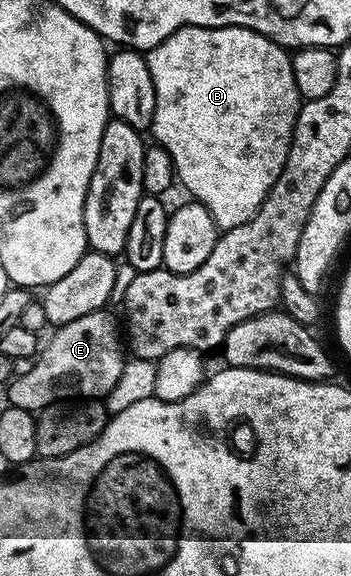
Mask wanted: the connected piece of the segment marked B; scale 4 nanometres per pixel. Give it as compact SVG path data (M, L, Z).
M184 25L179 27L163 43L159 43L153 49L144 54L145 62L151 73L151 83L155 85L155 119L151 130L152 140L171 155L173 171L179 185L189 192L188 196L194 201L198 201L215 219L218 230L224 231L231 227L239 227L239 223L247 223L255 211L263 203L263 199L271 191L275 179L279 179L279 171L287 163L287 151L291 147L293 138L293 128L297 122L297 113L301 110L302 100L299 91L295 87L295 75L291 71L293 62L290 50L284 45L277 45L271 39L259 35L255 31L245 29L242 25L228 25L212 29L211 27L195 27L194 25Z

